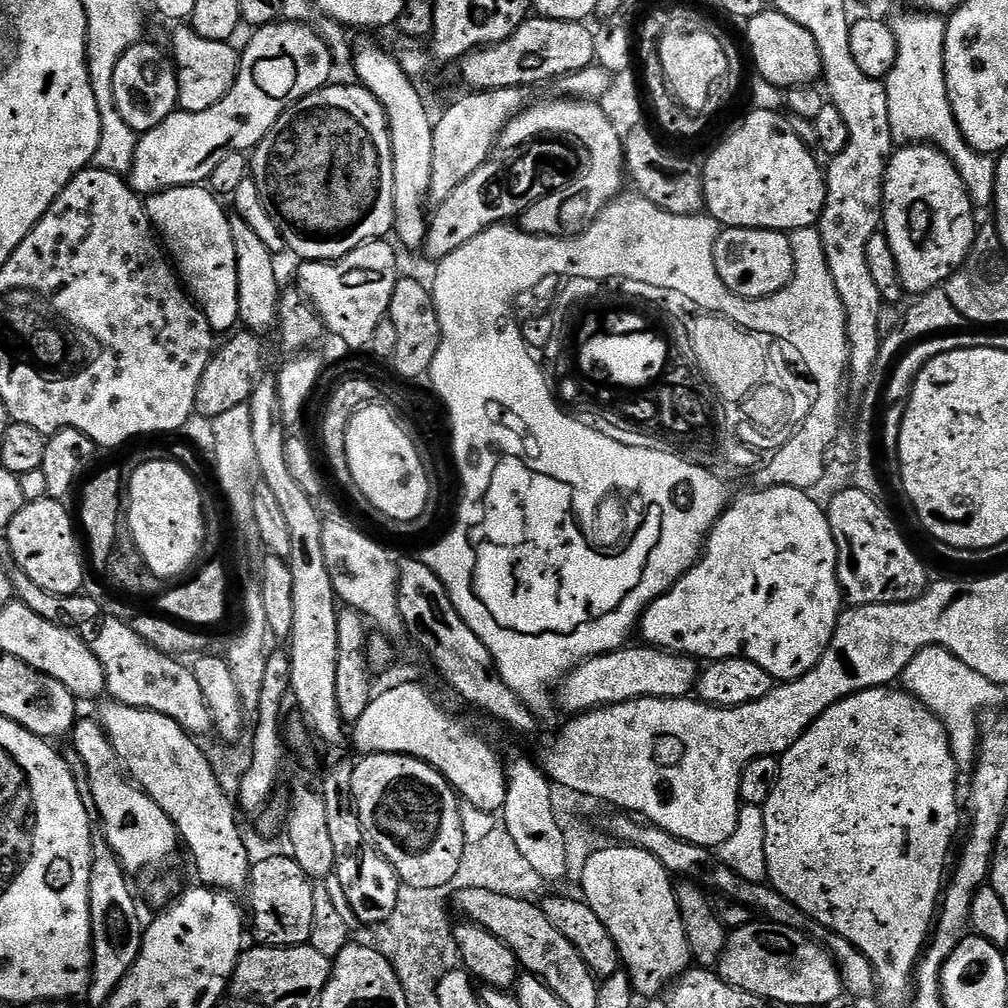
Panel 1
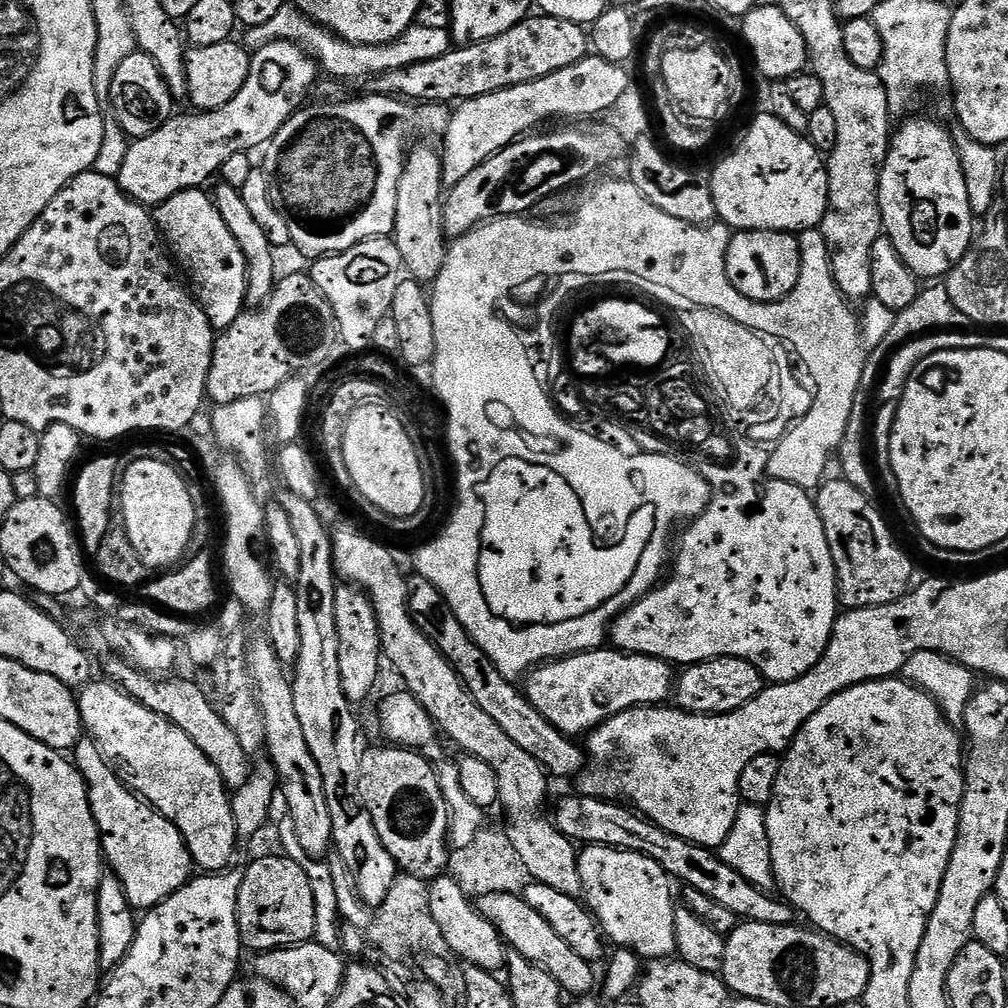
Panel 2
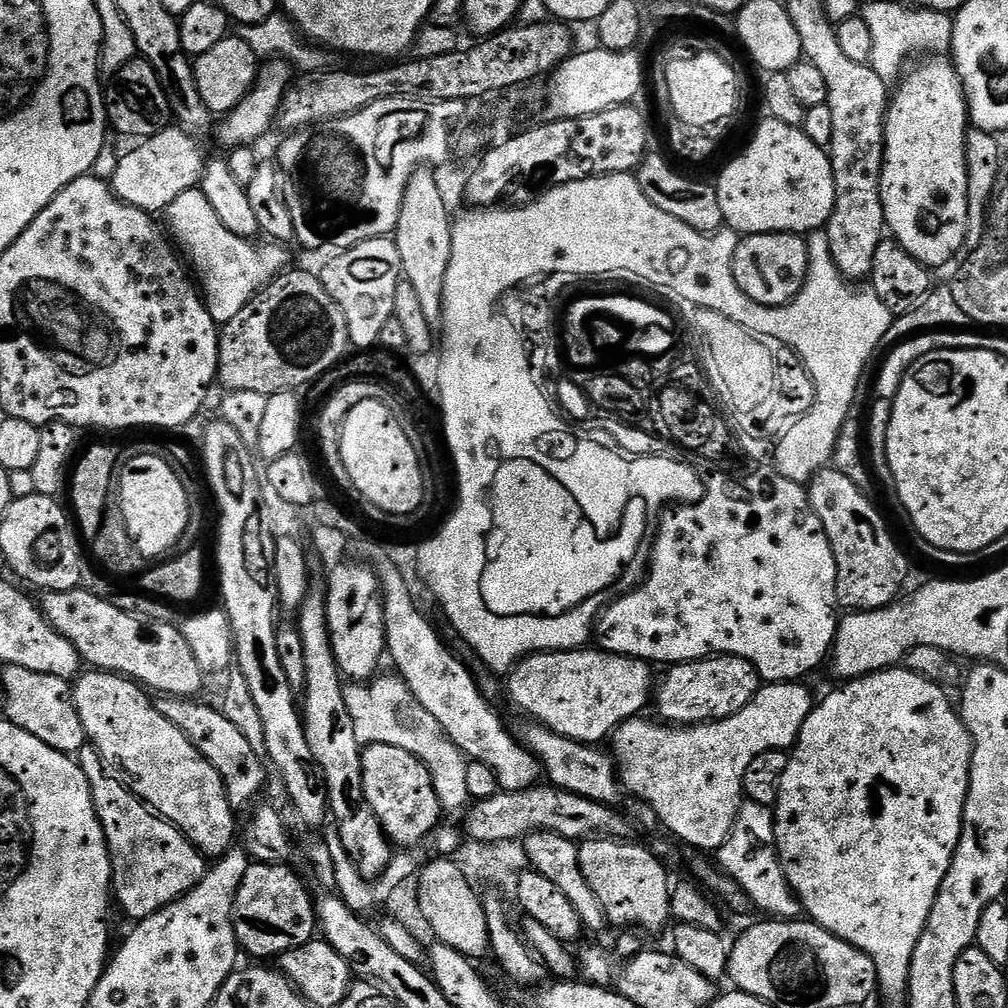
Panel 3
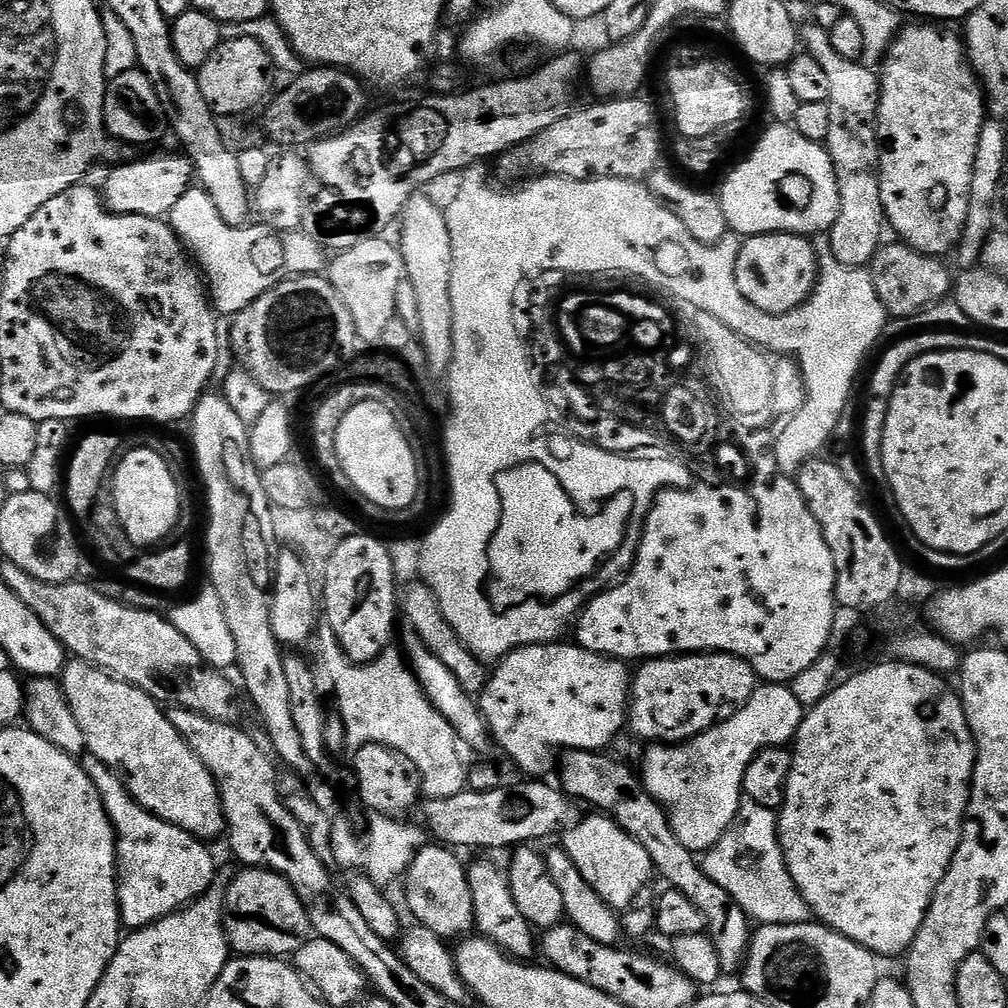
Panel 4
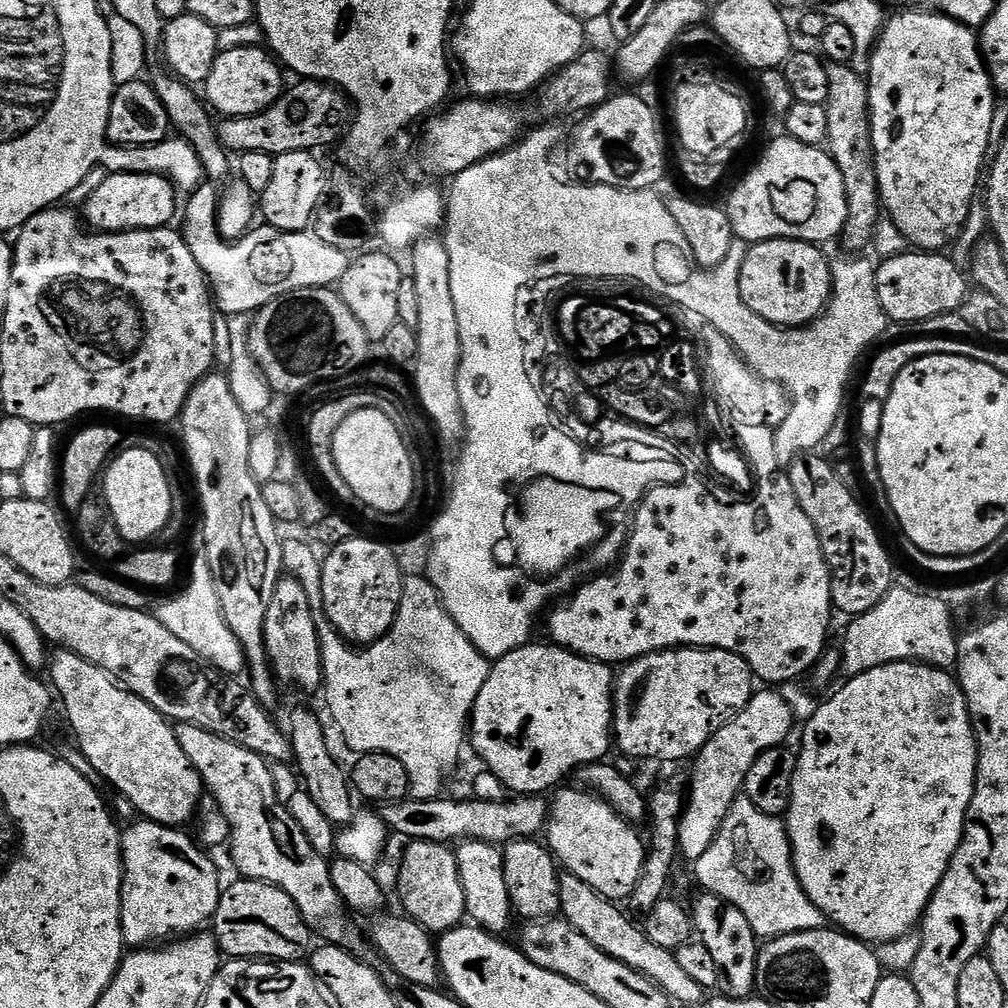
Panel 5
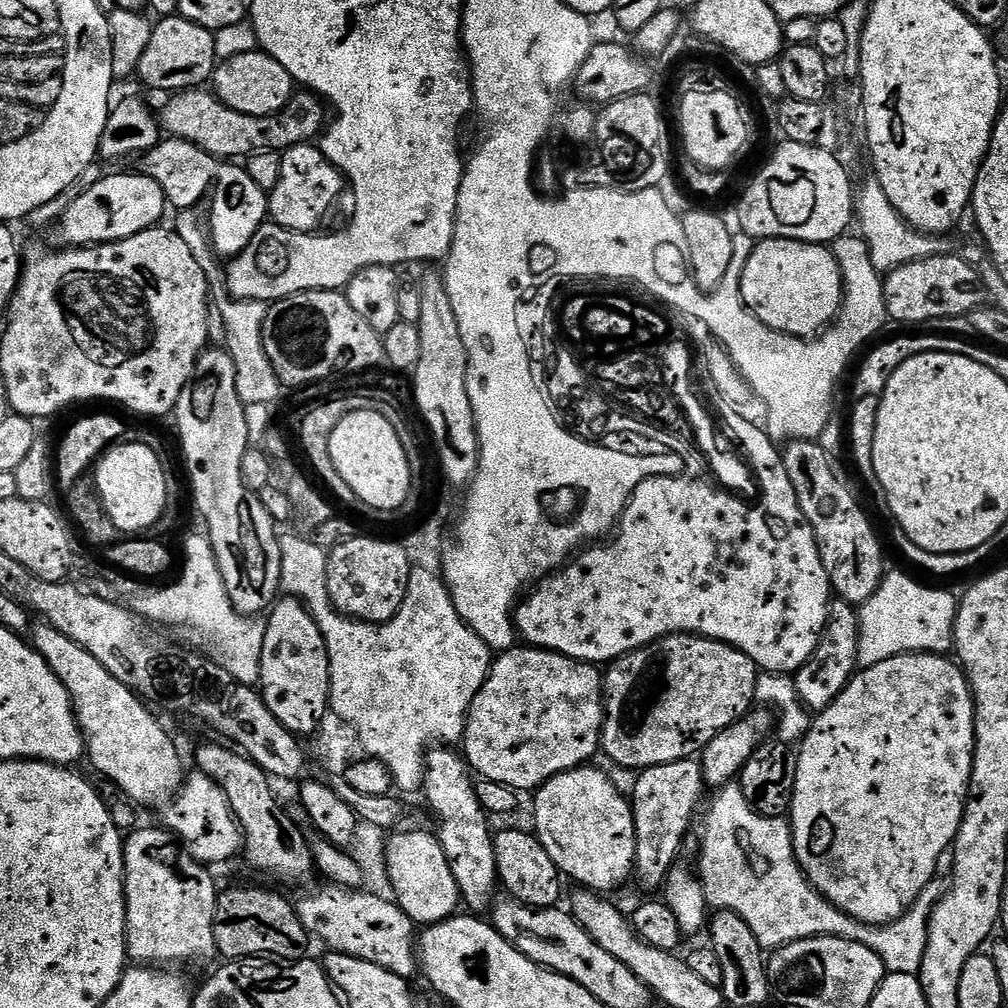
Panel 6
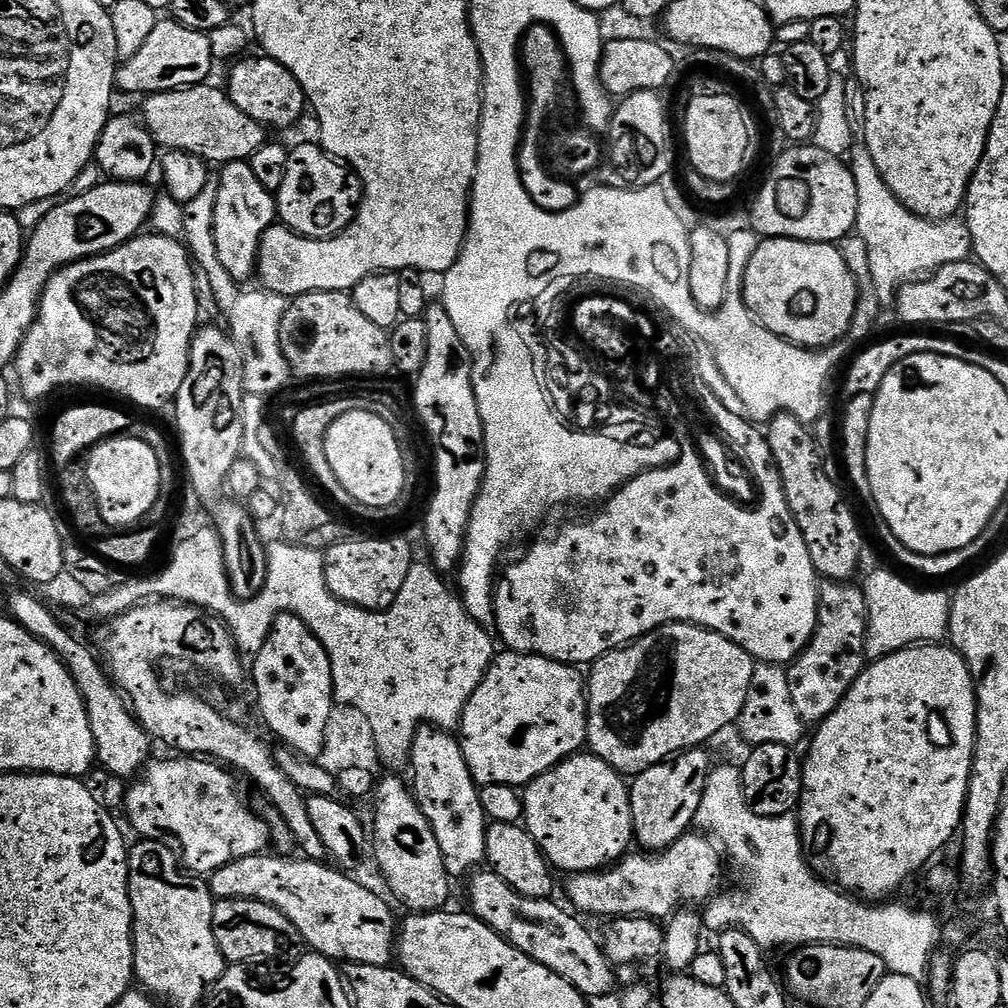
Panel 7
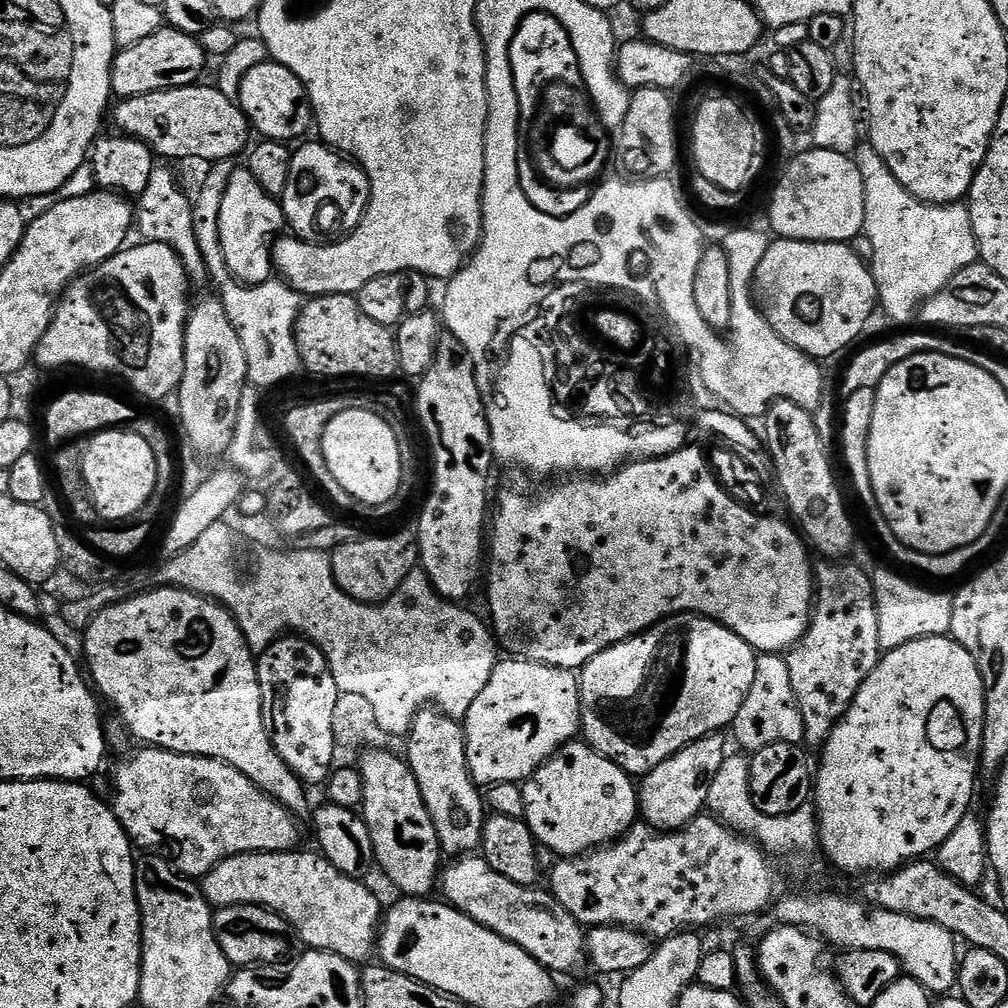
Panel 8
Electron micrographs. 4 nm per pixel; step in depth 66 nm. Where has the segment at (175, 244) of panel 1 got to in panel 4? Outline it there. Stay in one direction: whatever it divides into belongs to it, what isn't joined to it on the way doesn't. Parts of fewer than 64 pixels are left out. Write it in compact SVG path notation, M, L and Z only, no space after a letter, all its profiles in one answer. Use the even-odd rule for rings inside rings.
M199 186L189 187L188 192L174 202L170 223L202 273L210 303L221 317L231 318L237 312L246 310L250 302L284 280L292 280L295 276L315 276L326 268L324 249L304 235L303 231L278 233L259 222L242 228L230 226L222 214L218 214L214 198L210 198L210 194Z

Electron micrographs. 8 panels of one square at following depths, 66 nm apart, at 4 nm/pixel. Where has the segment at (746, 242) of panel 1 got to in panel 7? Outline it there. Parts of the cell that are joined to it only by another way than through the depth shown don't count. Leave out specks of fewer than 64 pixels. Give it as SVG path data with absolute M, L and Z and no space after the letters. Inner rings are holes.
M770 236L761 239L758 250L750 258L744 275L745 306L766 330L772 331L784 340L807 349L827 348L839 344L852 331L852 319L856 316L856 306L862 295L861 285L856 276L846 266L839 247L835 243L823 244L813 240L795 240Z

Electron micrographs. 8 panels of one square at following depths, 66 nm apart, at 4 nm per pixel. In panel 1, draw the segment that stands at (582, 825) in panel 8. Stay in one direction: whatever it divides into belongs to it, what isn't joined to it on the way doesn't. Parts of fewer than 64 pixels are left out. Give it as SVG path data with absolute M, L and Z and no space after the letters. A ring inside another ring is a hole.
M603 846L598 849L578 872L580 884L584 887L582 899L590 906L590 910L594 910L594 914L598 914L598 918L602 918L602 926L610 930L610 938L614 938L620 963L623 971L628 973L633 993L637 997L656 995L659 997L672 981L688 971L693 963L692 951L680 917L680 907L676 901L674 880L662 866L662 862L654 858L654 854L646 854L646 850L641 848L612 847L616 848Z

